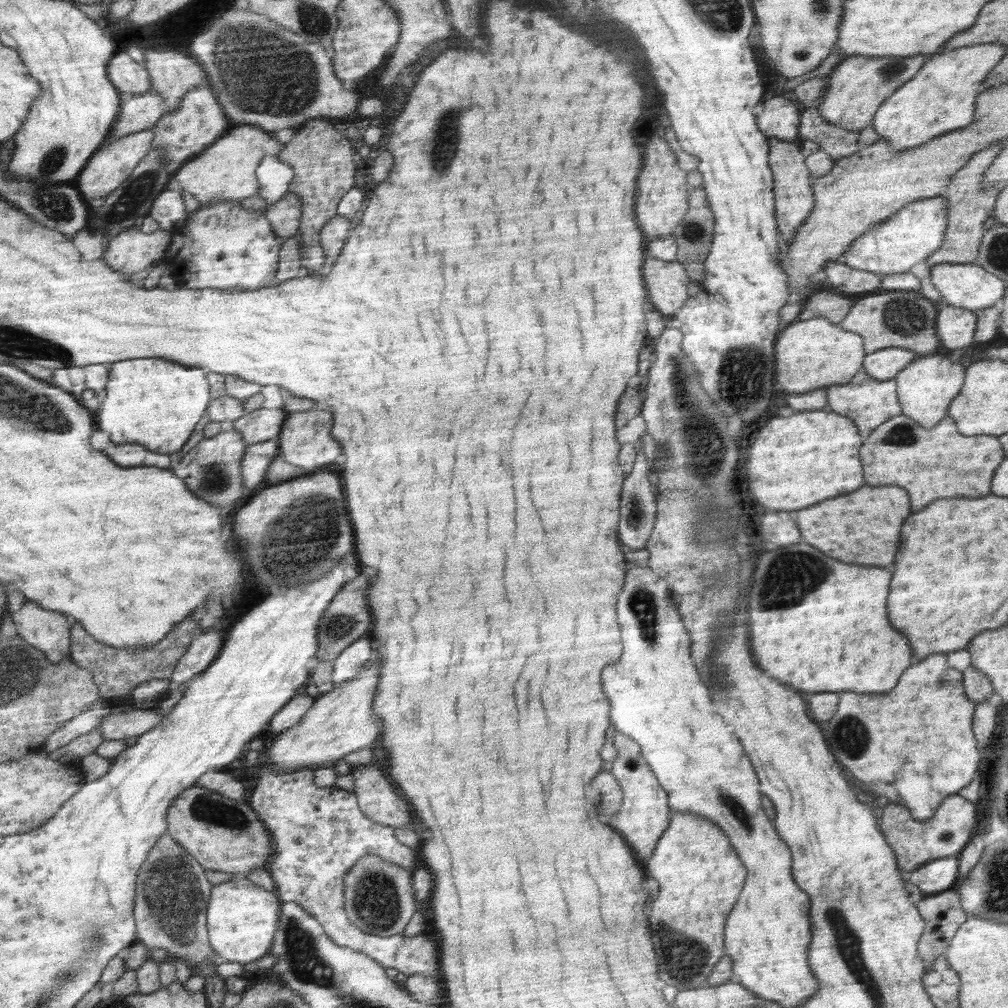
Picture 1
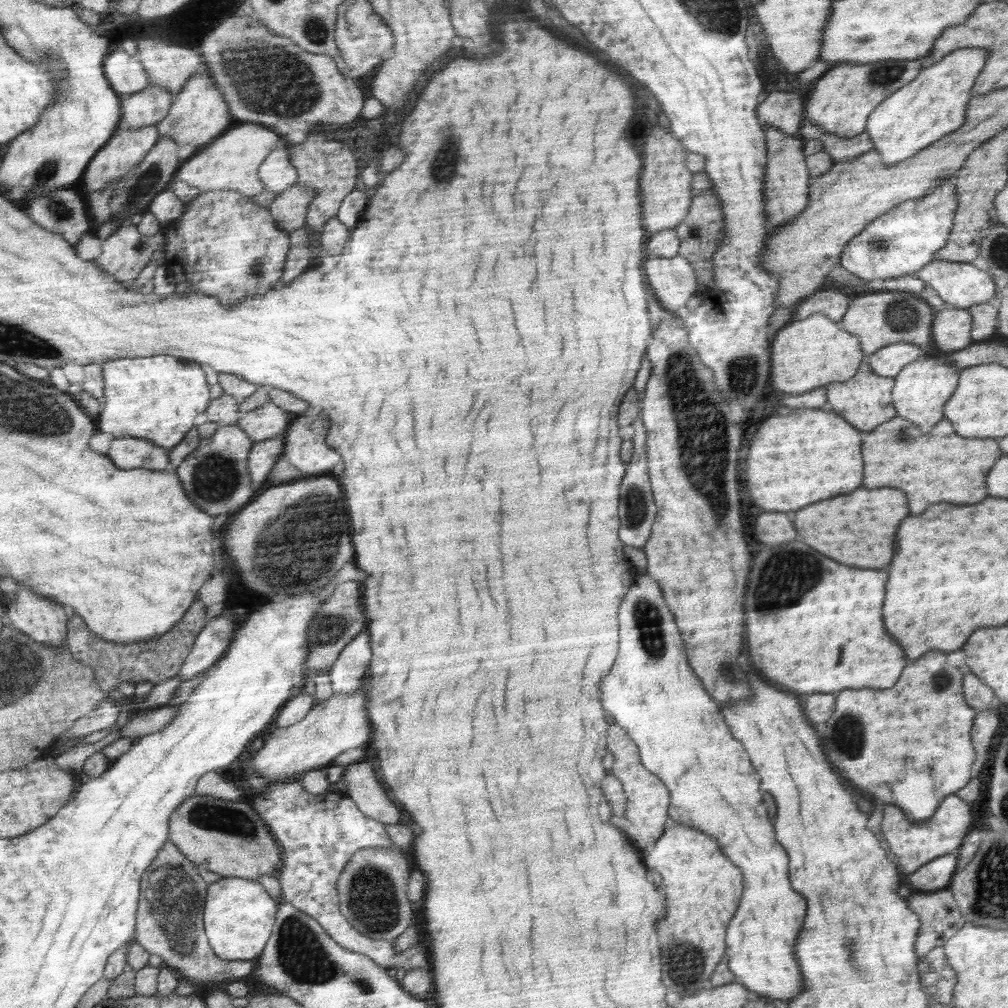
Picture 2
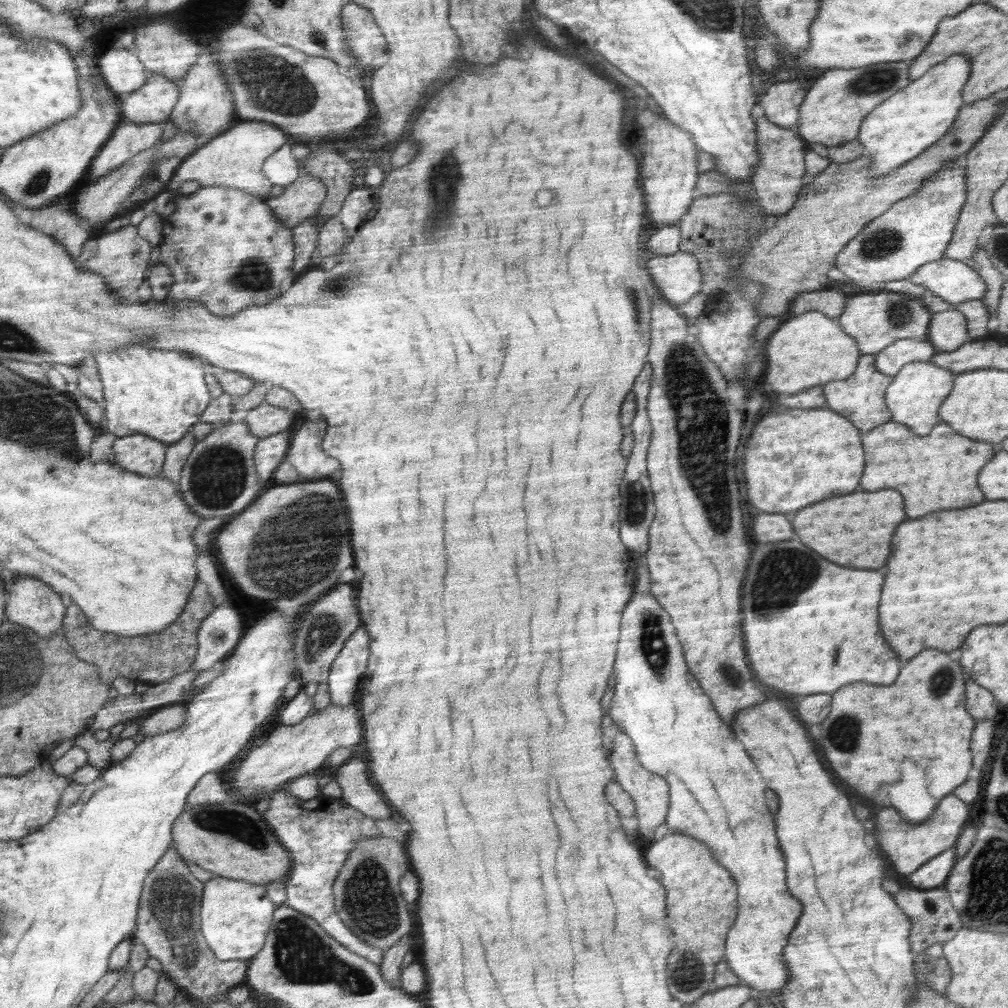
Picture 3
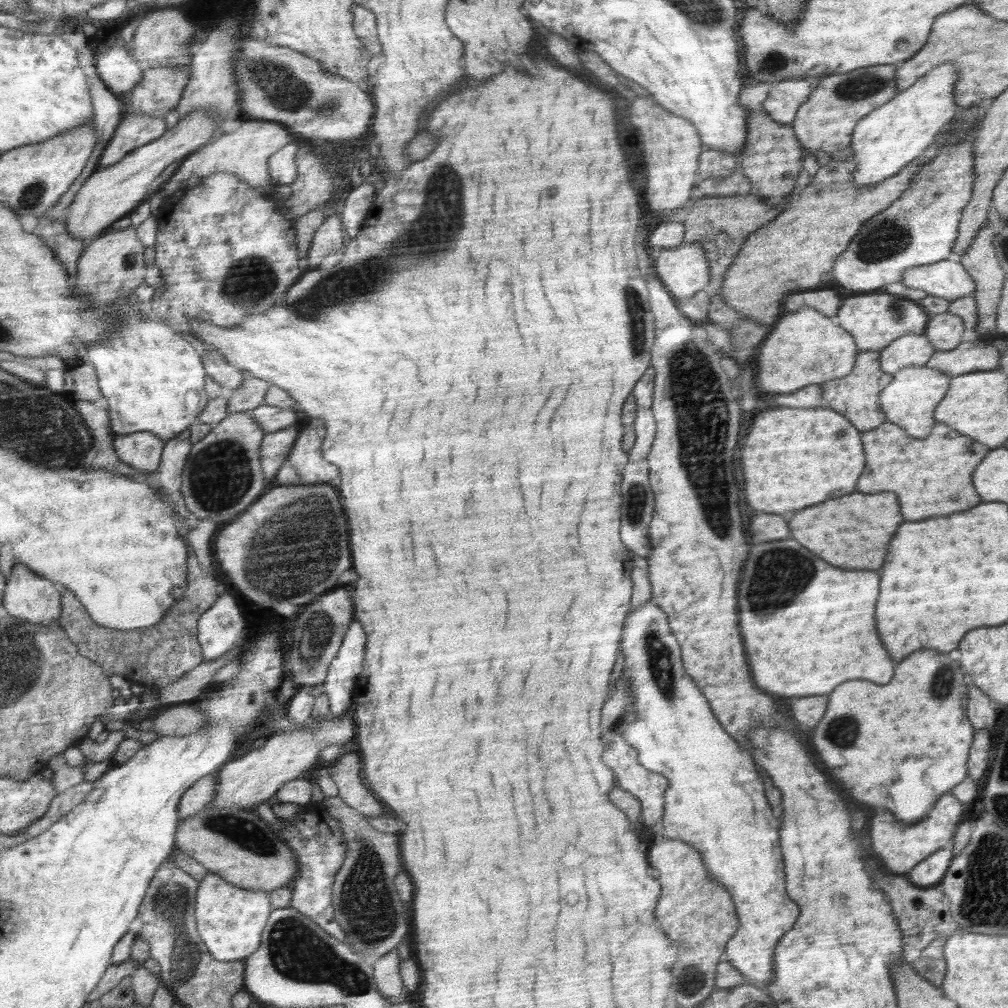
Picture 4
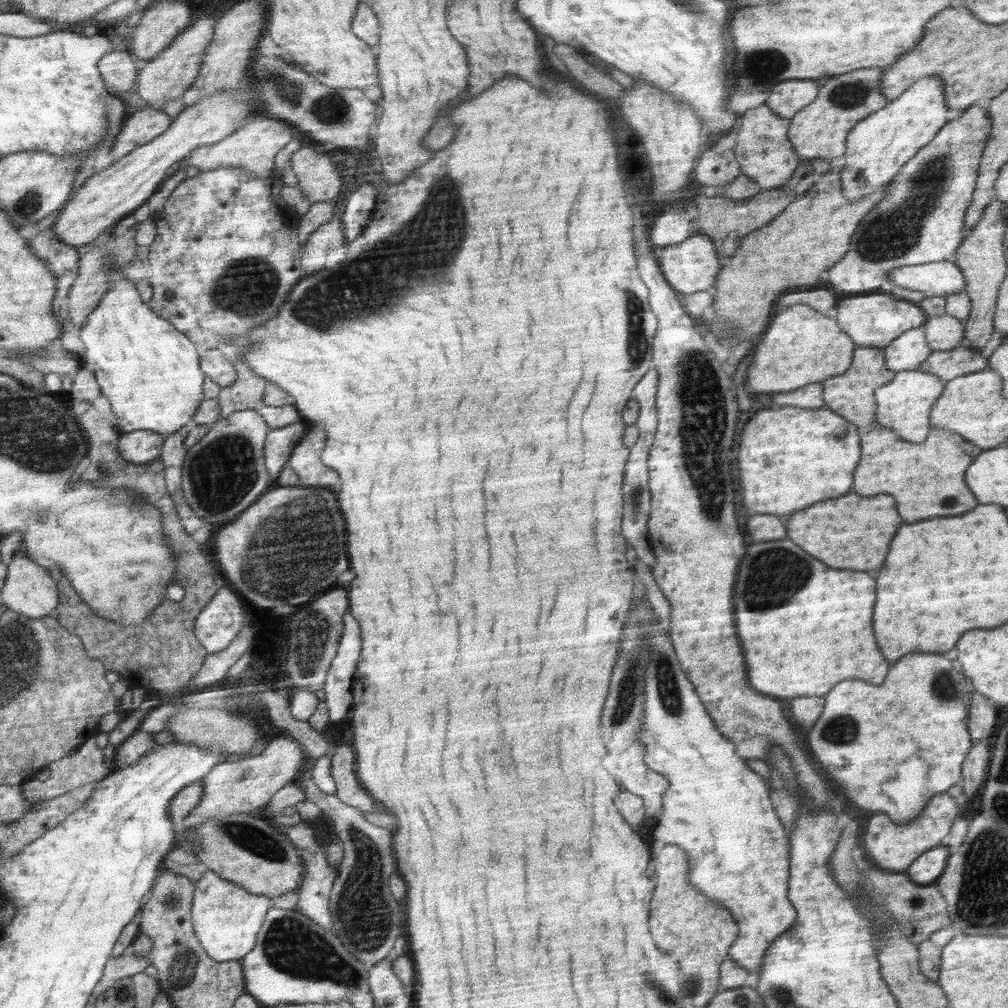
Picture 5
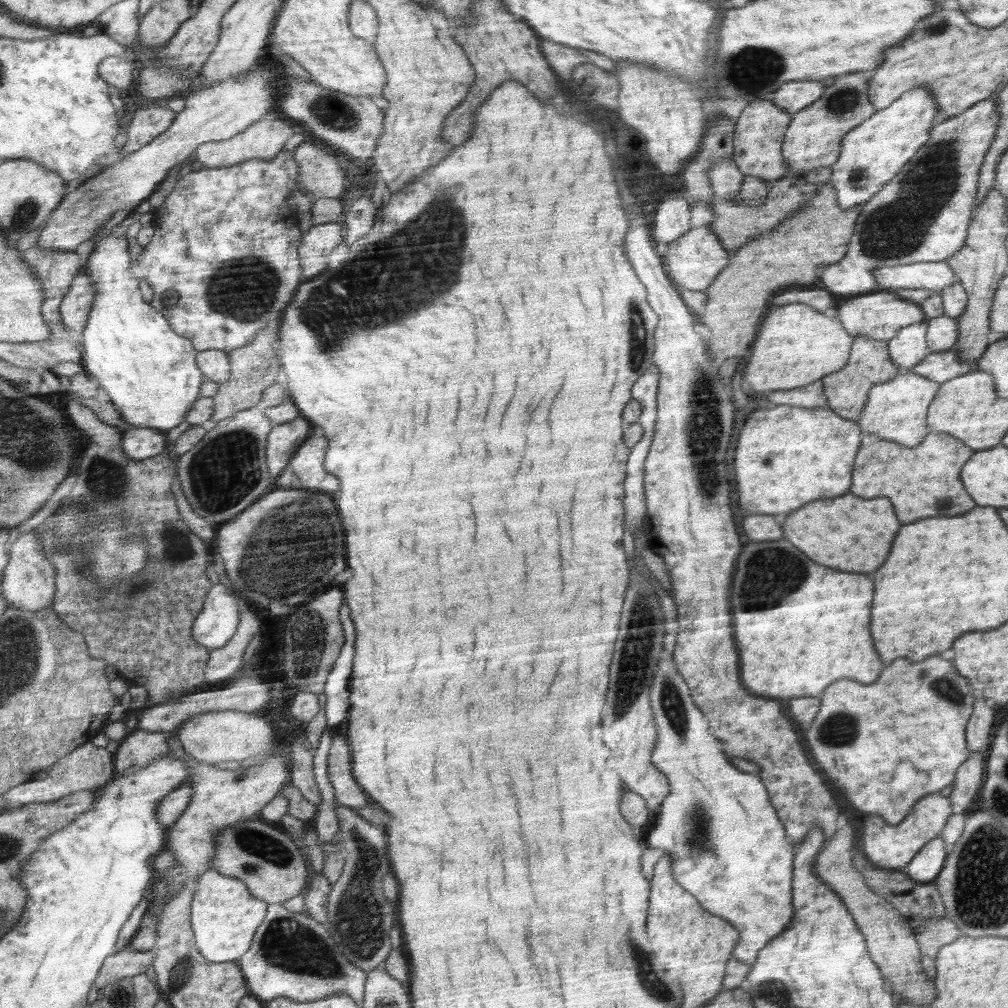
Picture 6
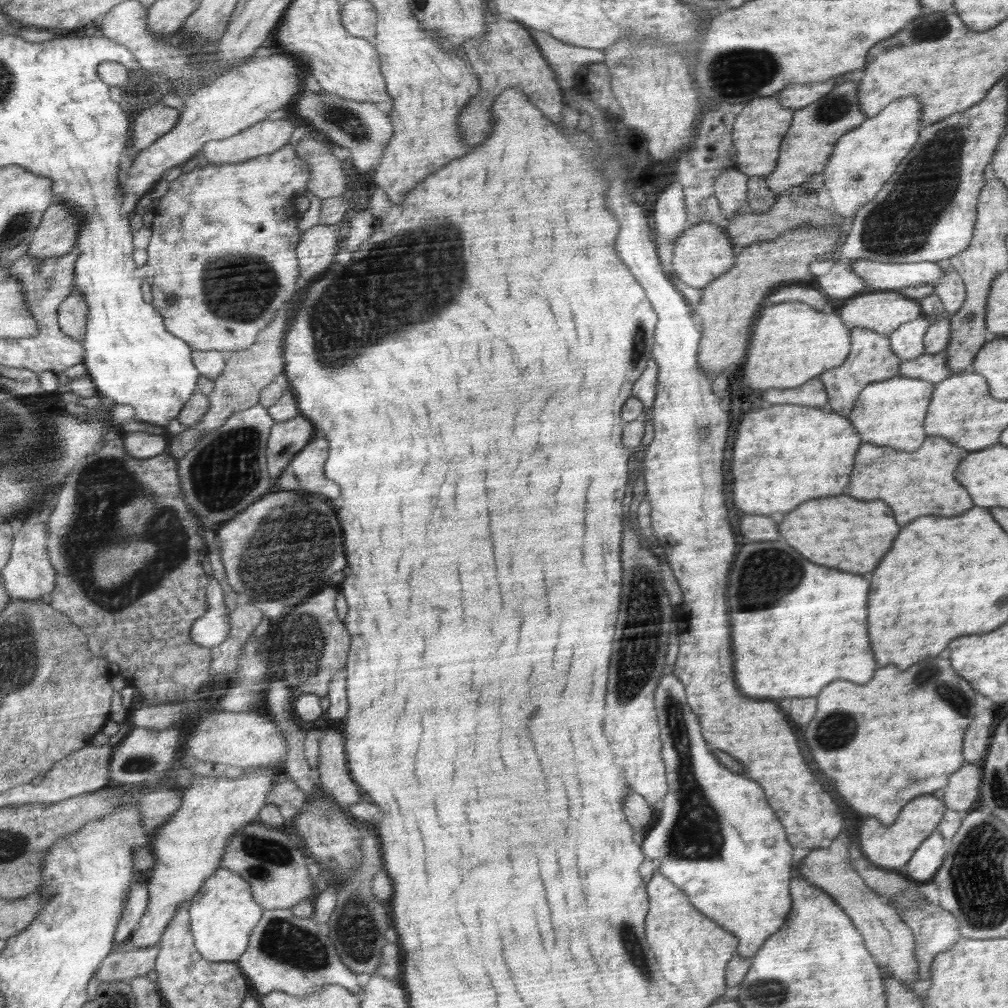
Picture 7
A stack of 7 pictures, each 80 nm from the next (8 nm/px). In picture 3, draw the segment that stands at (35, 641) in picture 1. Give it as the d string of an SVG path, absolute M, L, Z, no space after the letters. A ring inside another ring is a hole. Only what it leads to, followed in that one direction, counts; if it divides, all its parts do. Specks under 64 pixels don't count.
M28 576L16 577L17 581L10 586L10 600L7 606L7 618L21 625L29 626L41 637L50 638L64 632L65 618L67 617L66 603L62 595L42 580L34 580Z

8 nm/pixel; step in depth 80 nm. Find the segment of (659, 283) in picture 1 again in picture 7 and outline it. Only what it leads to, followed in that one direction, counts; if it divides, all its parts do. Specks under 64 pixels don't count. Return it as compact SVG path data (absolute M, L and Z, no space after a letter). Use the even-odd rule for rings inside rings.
M710 221L685 230L675 239L672 256L674 274L689 287L704 288L735 266L734 246L728 240L730 237L722 230L722 226Z

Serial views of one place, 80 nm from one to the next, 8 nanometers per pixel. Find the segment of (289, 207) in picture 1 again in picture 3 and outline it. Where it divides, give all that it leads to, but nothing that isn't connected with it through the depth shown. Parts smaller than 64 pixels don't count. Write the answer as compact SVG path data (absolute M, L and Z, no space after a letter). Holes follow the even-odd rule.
M304 167L299 169L299 177L281 195L266 200L276 218L292 229L314 216L328 193L325 184L318 177L307 173Z

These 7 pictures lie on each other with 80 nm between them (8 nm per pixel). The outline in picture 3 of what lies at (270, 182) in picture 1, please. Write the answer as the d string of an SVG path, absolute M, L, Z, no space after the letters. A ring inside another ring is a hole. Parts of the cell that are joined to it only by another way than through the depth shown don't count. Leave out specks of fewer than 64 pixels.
M288 143L278 149L264 162L263 170L268 180L276 186L287 187L300 174L298 160L292 154L293 144Z

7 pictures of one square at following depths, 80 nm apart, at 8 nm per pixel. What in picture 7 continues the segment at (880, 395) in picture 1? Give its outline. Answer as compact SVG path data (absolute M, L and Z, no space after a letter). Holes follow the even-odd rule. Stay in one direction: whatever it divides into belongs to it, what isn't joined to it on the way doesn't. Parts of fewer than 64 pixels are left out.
M852 327L851 350L848 353L847 361L835 369L828 369L819 374L820 380L826 387L830 398L828 402L834 413L847 416L854 409L855 402L859 400L859 394L870 385L872 381L880 381L896 377L899 366L902 364L895 351L891 349L890 336L877 333L864 327Z

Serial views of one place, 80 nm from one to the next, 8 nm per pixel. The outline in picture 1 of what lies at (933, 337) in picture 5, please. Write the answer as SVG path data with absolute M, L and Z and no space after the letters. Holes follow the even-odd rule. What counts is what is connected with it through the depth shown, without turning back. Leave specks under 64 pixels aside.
M943 304L937 314L936 330L944 348L956 350L973 344L978 320L974 311Z

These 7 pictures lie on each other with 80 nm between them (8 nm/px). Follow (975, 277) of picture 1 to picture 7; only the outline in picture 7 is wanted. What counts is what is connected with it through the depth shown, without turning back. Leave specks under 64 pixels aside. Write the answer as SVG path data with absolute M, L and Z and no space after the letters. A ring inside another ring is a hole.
M860 259L851 264L851 270L867 282L868 292L897 291L905 286L919 284L934 286L943 277L942 267L935 262L892 264Z

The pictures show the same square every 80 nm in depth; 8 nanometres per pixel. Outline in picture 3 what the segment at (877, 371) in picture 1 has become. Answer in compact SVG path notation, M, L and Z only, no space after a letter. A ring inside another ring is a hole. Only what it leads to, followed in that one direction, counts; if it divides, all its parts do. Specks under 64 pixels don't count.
M903 338L876 353L874 358L877 369L893 377L903 366L931 361L935 352L935 346L924 339Z

